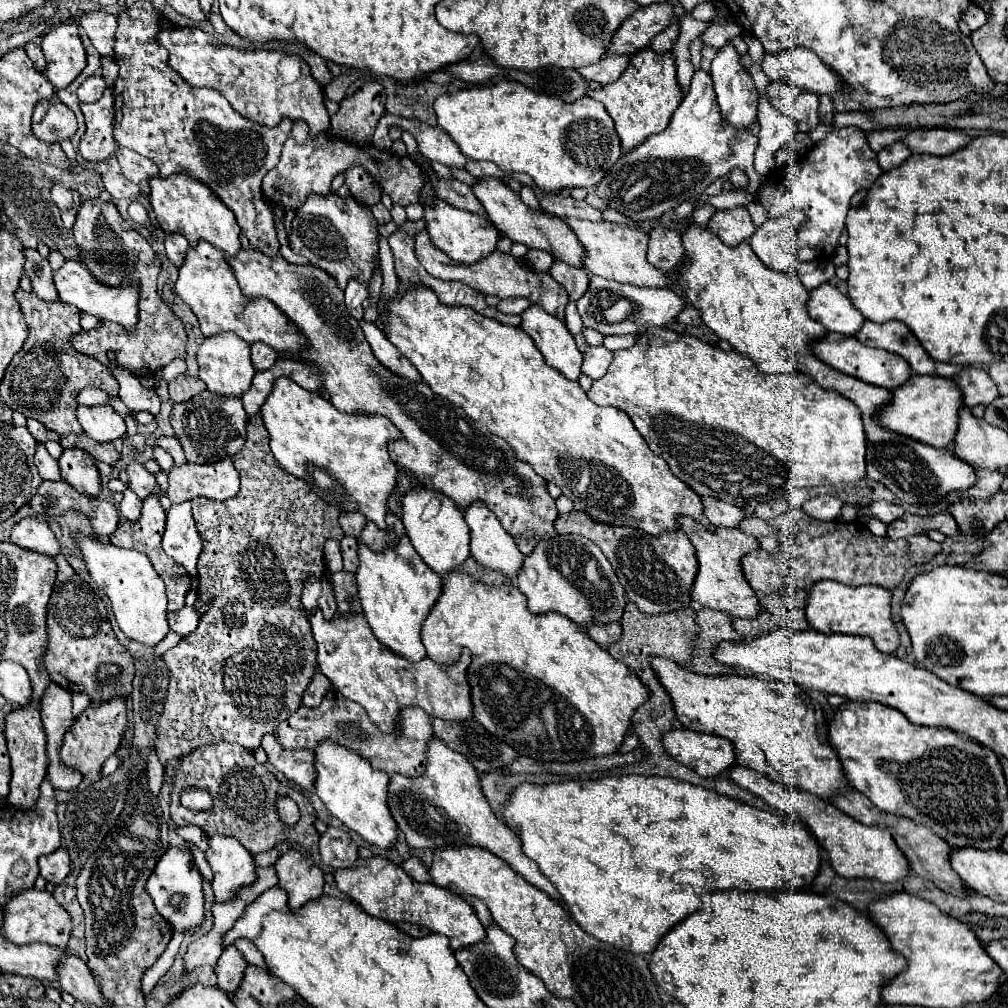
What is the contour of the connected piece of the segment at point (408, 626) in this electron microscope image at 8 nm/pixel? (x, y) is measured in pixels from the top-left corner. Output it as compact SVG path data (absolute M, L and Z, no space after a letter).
M403 536L395 546L387 546L383 552L373 552L369 546L359 544L357 556L359 568L355 572L355 578L359 600L373 634L389 650L403 654L411 662L425 658L425 648L421 644L419 632L425 616L441 594L441 576L435 574L419 558L407 536Z

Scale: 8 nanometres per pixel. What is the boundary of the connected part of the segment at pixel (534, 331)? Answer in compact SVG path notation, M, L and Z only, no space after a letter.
M531 304L521 314L521 328L535 340L549 366L559 370L567 380L579 378L583 354L577 350L575 338L563 320Z

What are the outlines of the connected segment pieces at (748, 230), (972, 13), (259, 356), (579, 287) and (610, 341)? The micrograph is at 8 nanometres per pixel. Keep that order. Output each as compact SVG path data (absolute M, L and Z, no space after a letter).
M745 206L717 210L709 220L709 230L713 230L723 242L735 246L743 240L749 240L755 232L753 220Z
M971 6L971 8L963 14L963 20L965 20L965 24L969 26L969 30L973 32L973 30L979 30L979 28L987 22L987 14L985 14L979 6Z
M263 342L251 344L251 362L253 362L253 366L255 366L257 372L263 372L269 366L273 366L277 362L277 358L279 356L277 356L277 352L271 346L267 346Z
M555 260L549 274L567 290L567 294L573 302L577 302L587 292L589 276L583 268L573 268L569 264L563 264L561 260Z
M605 336L603 346L609 348L611 352L621 350L621 348L631 348L635 344L635 336Z

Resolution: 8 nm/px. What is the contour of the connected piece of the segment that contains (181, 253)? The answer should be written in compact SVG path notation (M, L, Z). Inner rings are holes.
M165 234L165 252L167 252L167 258L175 264L175 266L181 266L183 258L185 258L185 252L189 248L189 242L185 242L185 238L181 234Z

